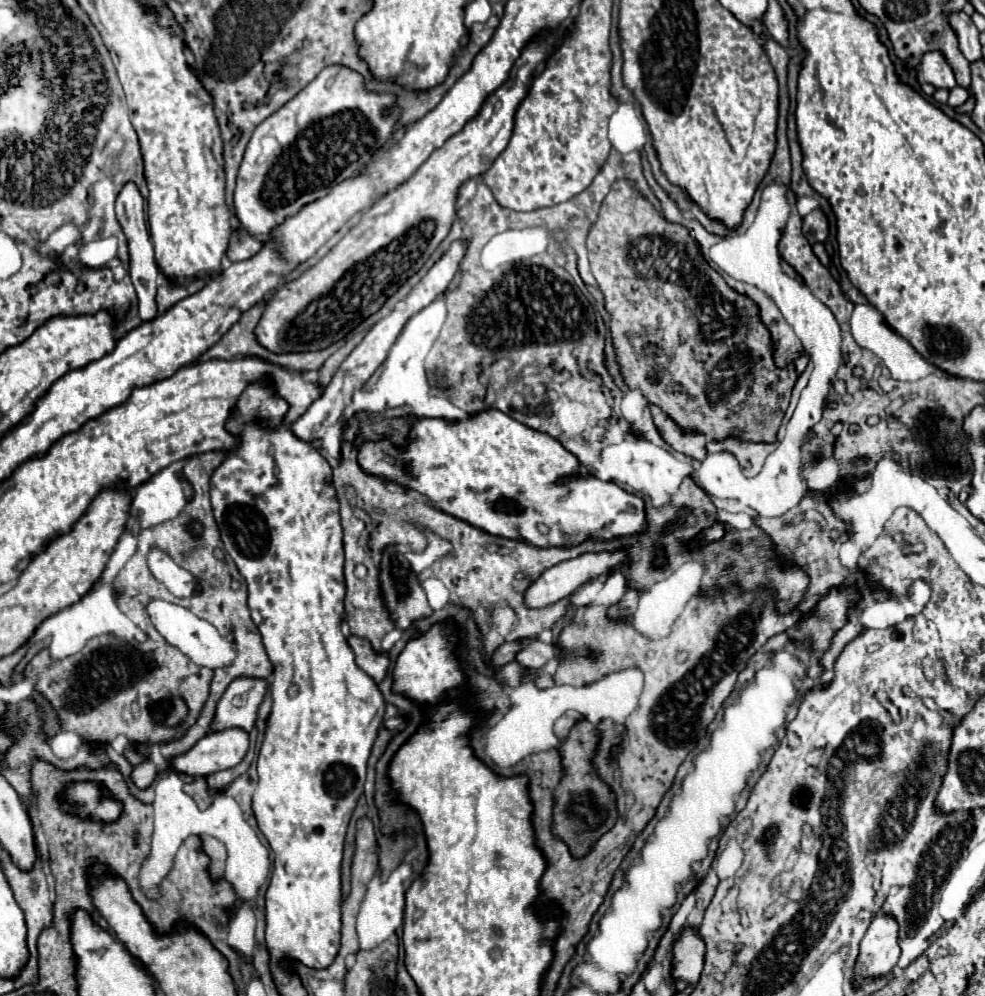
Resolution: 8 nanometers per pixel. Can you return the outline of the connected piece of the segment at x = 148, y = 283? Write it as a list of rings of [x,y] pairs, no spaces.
[[[130,182],[122,188],[122,192],[118,194],[118,202],[116,202],[116,216],[118,216],[118,222],[128,238],[128,248],[130,248],[130,276],[132,276],[132,284],[136,288],[136,294],[138,294],[138,314],[142,320],[150,320],[150,318],[156,318],[158,312],[156,312],[156,302],[154,302],[154,296],[156,296],[156,286],[158,286],[158,266],[156,266],[156,260],[154,260],[154,246],[150,242],[150,234],[146,230],[146,216],[144,216],[144,200],[138,192],[138,188]]]

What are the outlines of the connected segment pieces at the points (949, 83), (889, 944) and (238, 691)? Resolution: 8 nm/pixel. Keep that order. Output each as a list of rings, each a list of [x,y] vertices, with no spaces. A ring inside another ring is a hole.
[[[930,52],[924,56],[922,74],[924,74],[924,80],[928,84],[932,84],[934,88],[950,90],[956,86],[956,78],[954,78],[952,68],[946,64],[942,54],[938,54],[938,52]]]
[[[880,912],[868,926],[868,932],[860,944],[860,956],[856,962],[856,978],[876,978],[888,974],[898,958],[900,926],[890,912]]]
[[[242,676],[230,682],[218,702],[216,714],[210,722],[210,732],[220,732],[226,728],[240,728],[244,732],[250,732],[256,724],[256,714],[266,696],[268,684],[268,678],[250,676]]]

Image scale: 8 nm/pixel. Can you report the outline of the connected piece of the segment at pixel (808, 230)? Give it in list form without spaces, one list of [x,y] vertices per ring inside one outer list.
[[[816,208],[808,216],[804,216],[804,234],[810,242],[814,240],[814,244],[824,242],[828,238],[828,218],[820,208]]]

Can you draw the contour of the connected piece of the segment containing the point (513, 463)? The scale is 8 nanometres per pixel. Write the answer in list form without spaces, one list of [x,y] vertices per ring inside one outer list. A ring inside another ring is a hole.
[[[484,410],[482,414],[474,414],[472,418],[468,420],[444,420],[444,418],[420,418],[418,422],[414,422],[412,426],[412,434],[410,434],[410,446],[406,452],[398,452],[390,442],[364,442],[358,450],[358,462],[362,462],[362,468],[364,470],[370,470],[370,474],[378,474],[378,476],[384,476],[384,478],[390,478],[390,482],[394,484],[400,484],[400,486],[406,486],[408,490],[414,490],[422,496],[426,496],[430,502],[434,502],[440,510],[444,510],[446,514],[452,514],[488,534],[494,534],[494,536],[504,536],[504,538],[518,538],[518,540],[524,540],[532,546],[538,546],[538,548],[572,548],[572,546],[578,546],[586,540],[594,540],[594,542],[610,542],[614,538],[620,538],[620,536],[640,536],[640,534],[648,534],[648,522],[646,522],[646,504],[640,496],[634,496],[626,490],[622,490],[618,484],[614,482],[602,482],[594,476],[582,476],[580,472],[580,462],[574,454],[570,454],[568,450],[562,448],[560,442],[556,442],[554,438],[550,438],[548,434],[542,434],[542,432],[536,432],[536,430],[530,430],[528,426],[522,426],[520,422],[516,422],[514,418],[510,418],[508,414],[500,412],[500,410]]]

